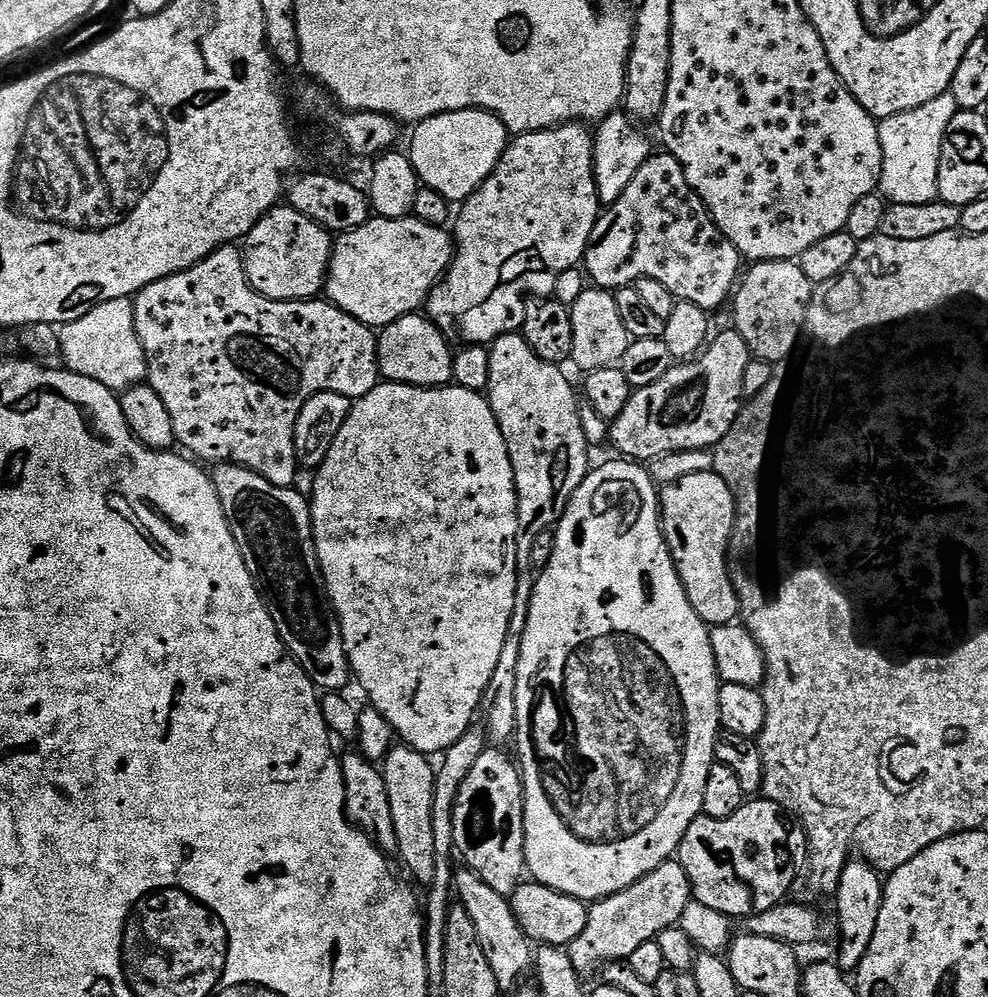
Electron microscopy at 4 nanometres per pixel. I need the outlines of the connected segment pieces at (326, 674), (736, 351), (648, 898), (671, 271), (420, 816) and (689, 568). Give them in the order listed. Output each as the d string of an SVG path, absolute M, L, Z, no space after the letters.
M219 463L211 469L212 485L222 502L230 534L238 542L238 550L250 570L250 578L256 583L258 594L282 638L288 652L299 662L302 670L312 679L317 689L324 692L340 692L350 684L348 655L344 649L344 639L340 633L340 624L336 621L336 612L332 601L328 599L328 588L324 584L324 575L320 572L318 554L314 546L312 529L312 509L309 497L295 491L293 487L283 488L266 482L258 473L241 464Z
M729 330L711 337L710 343L695 358L687 362L673 363L672 368L658 382L650 382L650 386L642 386L633 391L631 398L622 406L622 414L610 424L610 444L616 447L621 457L633 462L651 462L671 452L686 450L715 449L720 439L732 428L739 416L742 401L745 399L743 378L746 366L750 361L750 353L746 342L739 332Z
M679 859L667 860L665 864L658 866L638 882L634 882L634 886L613 896L607 896L605 900L595 901L589 907L586 930L582 930L582 934L578 934L578 938L574 938L574 942L567 947L570 962L574 962L574 966L582 974L588 974L595 968L596 971L603 969L605 964L612 964L616 960L627 962L630 954L634 954L634 950L638 950L638 946L642 946L642 942L655 940L662 930L677 927L682 918L682 910L686 910L686 906L692 899L694 897L690 878L686 878L686 870L682 870Z
M654 154L642 166L642 170L634 174L634 182L622 190L622 198L601 211L600 219L588 239L582 268L595 287L605 290L627 288L642 278L654 278L654 282L662 282L662 286L666 286L666 290L670 290L677 301L685 300L703 312L712 314L715 308L729 303L742 276L740 264L740 252L732 245L730 238L718 230L702 198L698 198L690 182L686 182L682 166L672 156Z
M400 742L388 751L388 757L382 762L386 794L390 797L390 815L394 818L395 855L400 856L401 862L408 867L409 874L424 886L431 885L437 865L434 842L434 798L437 769L428 760L431 759L425 753L409 748L407 744Z
M713 470L686 474L686 478L678 478L678 482L663 485L658 495L660 526L664 530L664 541L668 544L672 560L682 578L686 598L690 598L690 606L694 606L698 618L702 618L709 626L733 623L740 615L740 603L736 585L732 583L728 573L728 540L732 537L732 527L736 521L736 499L730 486Z

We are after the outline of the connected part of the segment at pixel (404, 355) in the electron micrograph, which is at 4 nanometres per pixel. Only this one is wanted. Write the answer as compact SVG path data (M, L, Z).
M413 314L398 318L398 322L390 322L390 326L379 329L376 342L378 366L381 377L394 384L413 384L416 388L442 388L453 383L452 364L454 348L451 348L449 337L440 331L440 327L432 323L424 314Z

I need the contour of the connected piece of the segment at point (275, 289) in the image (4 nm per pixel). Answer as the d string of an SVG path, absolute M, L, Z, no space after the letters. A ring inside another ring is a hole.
M277 206L257 220L242 241L244 269L250 286L267 300L310 300L324 292L333 233L298 210Z

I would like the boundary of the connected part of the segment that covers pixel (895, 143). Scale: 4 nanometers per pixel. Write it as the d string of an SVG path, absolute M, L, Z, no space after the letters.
M951 91L943 92L934 102L894 114L879 121L882 146L882 174L879 195L885 201L906 206L922 206L938 197L938 162L942 158L942 138L946 138L946 126L957 114L957 106Z

